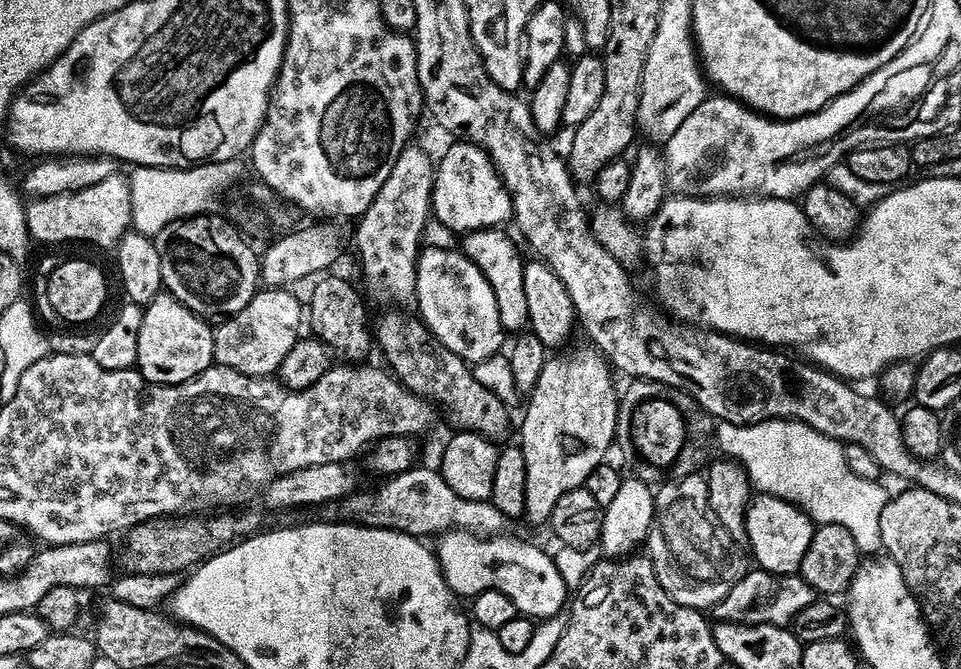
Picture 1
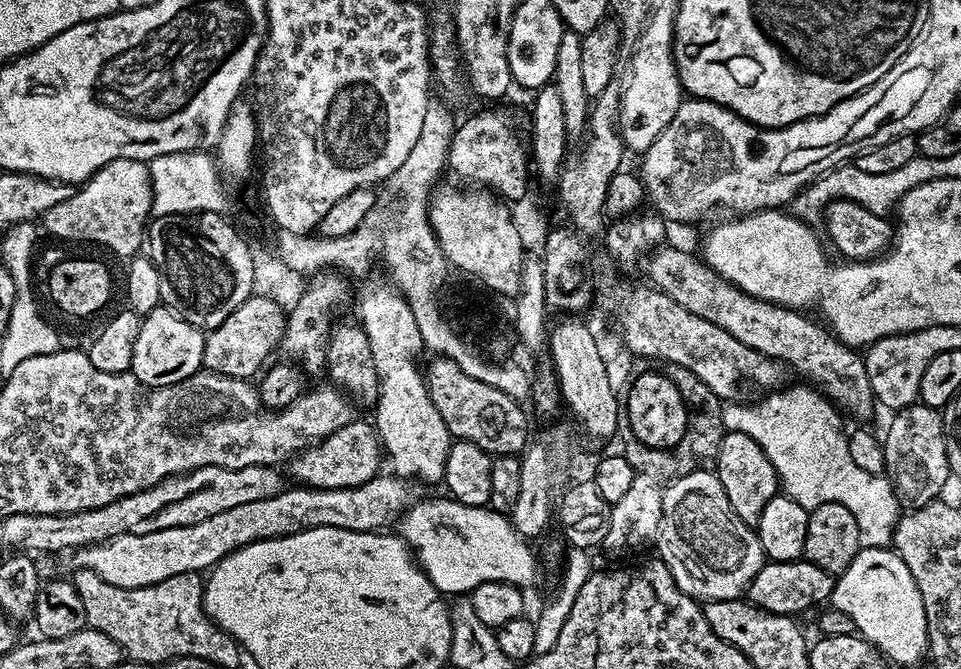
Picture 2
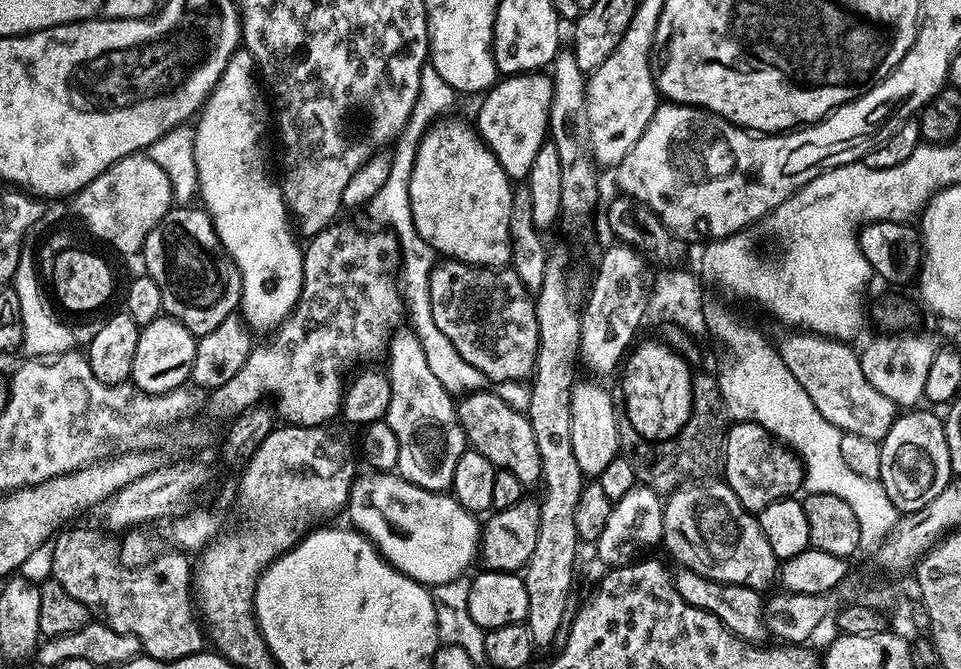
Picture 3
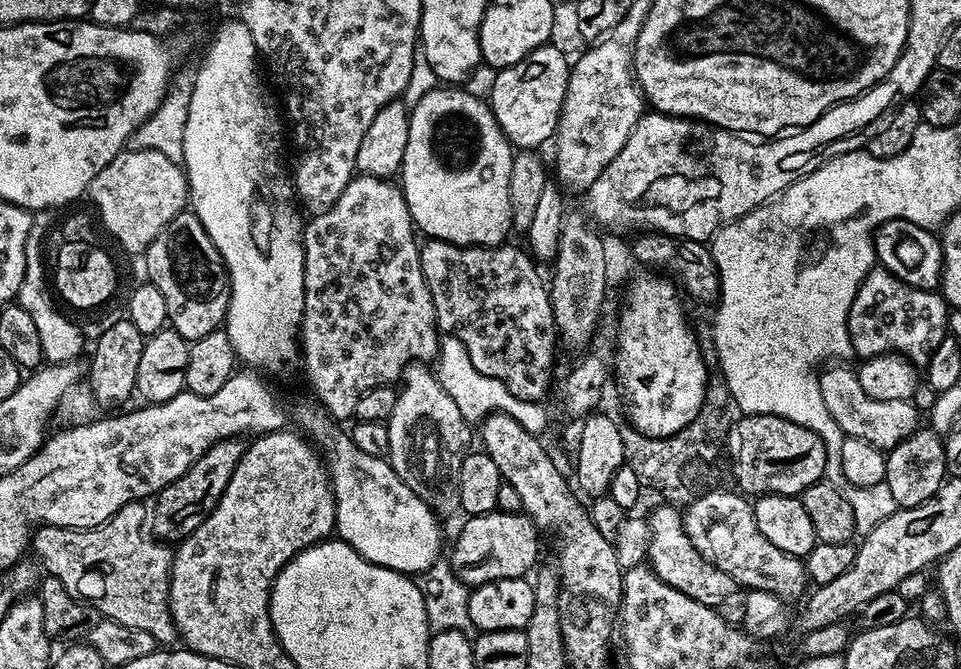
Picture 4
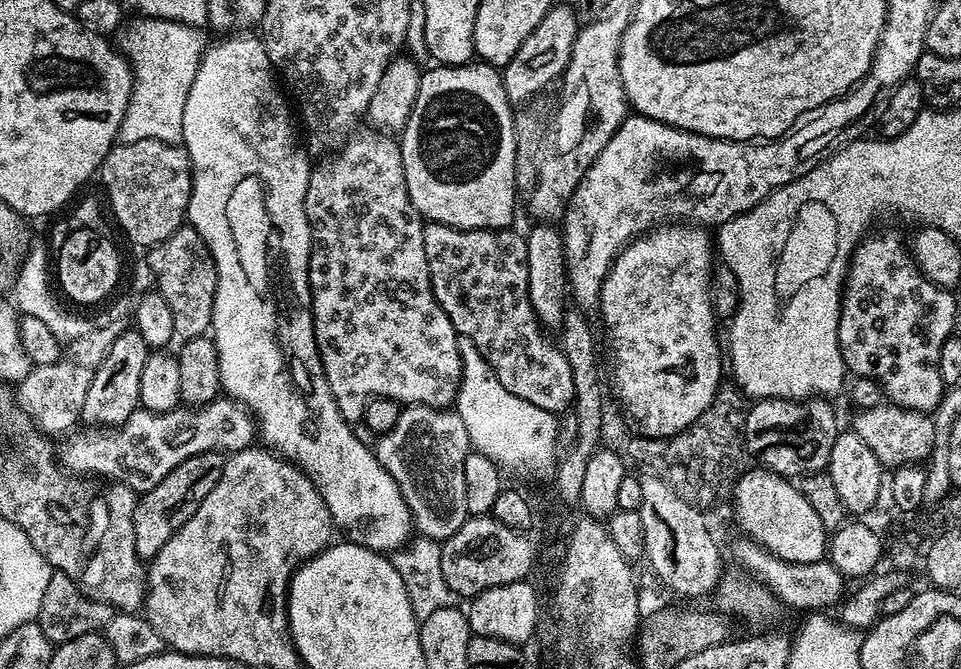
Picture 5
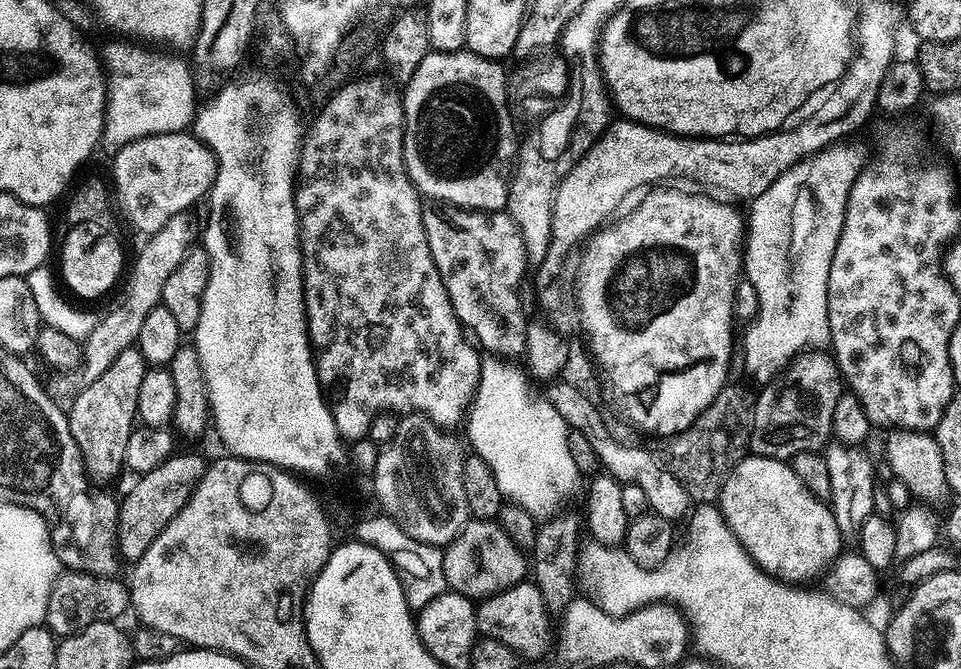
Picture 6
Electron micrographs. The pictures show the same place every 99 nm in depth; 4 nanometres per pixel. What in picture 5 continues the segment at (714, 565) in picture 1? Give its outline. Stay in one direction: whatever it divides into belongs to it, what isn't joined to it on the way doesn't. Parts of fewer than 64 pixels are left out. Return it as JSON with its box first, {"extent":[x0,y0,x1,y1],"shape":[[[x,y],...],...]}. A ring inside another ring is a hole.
{"extent":[736,538,846,614],"shape":[[[740,538],[737,542],[736,556],[744,563],[743,571],[759,580],[779,603],[781,600],[792,608],[801,608],[804,614],[811,613],[813,610],[828,610],[831,604],[839,605],[845,595],[846,578],[827,559],[805,564],[786,562],[770,554],[770,550],[766,550],[761,544],[755,544],[753,540],[747,538]]]}

